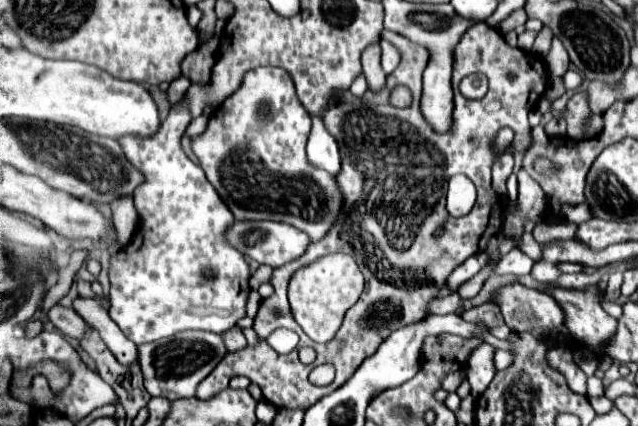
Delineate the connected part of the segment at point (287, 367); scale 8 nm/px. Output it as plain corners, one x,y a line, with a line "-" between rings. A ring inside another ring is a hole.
485,22
473,24
471,28
467,28
461,36
461,40
457,42
457,56
453,62
453,90
455,90
455,110
453,110
453,128
449,134
435,134
431,132
431,126
427,126
425,118
419,112
419,98
421,98
421,76
423,70
427,68
429,62
429,50
421,44
415,44
411,40
407,40
405,36
399,36
395,32
383,30
383,38
389,40
391,44
395,44
395,48
401,54
401,62
399,66
393,70
393,74
387,76
387,86
383,92
365,92
363,98
355,98
351,92
343,94
341,98
337,98
335,102
331,102
331,106
327,108
327,114
323,116
323,122
327,126
327,130
337,138
339,142
339,150
341,150
341,160
343,160
343,170
339,172
339,186
343,186
343,194
347,194
347,210
343,210
343,218
339,218
339,226
335,226
335,230
331,230
331,234
327,234
327,238
335,238
333,240
333,252
345,252
351,254
363,276
365,276
365,290
361,294
361,298
357,300
357,304
353,308
347,310
343,324
337,332
337,340
333,340
329,346
325,344
323,348
315,348
317,350
317,358
313,364
301,364
299,360
299,348
303,346
315,346
311,340
307,340
307,336
303,334
303,330
297,326
297,322
291,318
289,308
287,308
287,286
291,276
303,268
309,262
309,252
307,256
289,262
287,266
279,266
273,272
271,284
275,288
273,296
265,298
259,306
259,312
255,316
255,332
259,334
259,344
255,348
243,348
239,352
229,352
227,358
223,358
223,362
219,362
219,366
197,386
197,398
199,400
207,400
211,396
215,396
217,392
225,390
229,386
229,380
233,376
247,376
251,382
259,384
263,390
265,400
269,400
275,408
291,408
291,410
307,410
309,406
313,406
319,398
323,398
325,394
333,392
335,388
339,388
343,384
343,380
347,380
355,368
369,358
371,354
375,354
375,350
379,348
379,344
383,342
381,334
391,334
397,328
415,324
425,320
427,316
431,316
429,312
429,304
431,300
437,298
439,290
445,288
447,278
451,276
451,272
461,266
469,256
481,254
485,252
489,240
501,232
501,224
503,224
503,212
501,212
501,204
499,204
499,226
491,226
491,216
493,210
497,206
497,194
491,188
491,166
493,160
499,154
491,152
491,140
497,134
499,128
503,126
511,126
515,132
515,140
509,146
513,152
517,152
519,148
525,148
529,144
529,122
527,122
527,114
531,112
531,108
535,106
535,102
529,102
529,94
535,88
535,84
539,86
537,92
541,92
545,88
547,82
547,70
545,70
545,62
533,54
523,52
521,48
511,48
503,36
495,30
485,26
-
481,72
489,78
489,92
485,94
485,98
481,100
467,100
461,92
459,92
459,82
467,76
467,74
475,74
-
399,84
407,84
407,88
413,94
413,104
407,108
395,108
389,104
389,96
391,90
-
453,174
465,174
471,178
471,182
477,188
477,202
473,206
473,210
467,216
461,218
453,218
451,214
447,214
445,210
445,194
447,194
447,180
-
375,214
391,214
391,220
397,218
397,232
391,232
391,244
387,238
385,228
381,226
381,222
377,220
-
367,262
381,262
381,278
367,266
-
277,328
289,328
293,332
299,334
299,344
293,352
289,354
277,354
269,344
267,344
267,336
277,330
-
319,364
333,364
337,370
335,380
329,386
313,386
309,382
309,372
319,366

